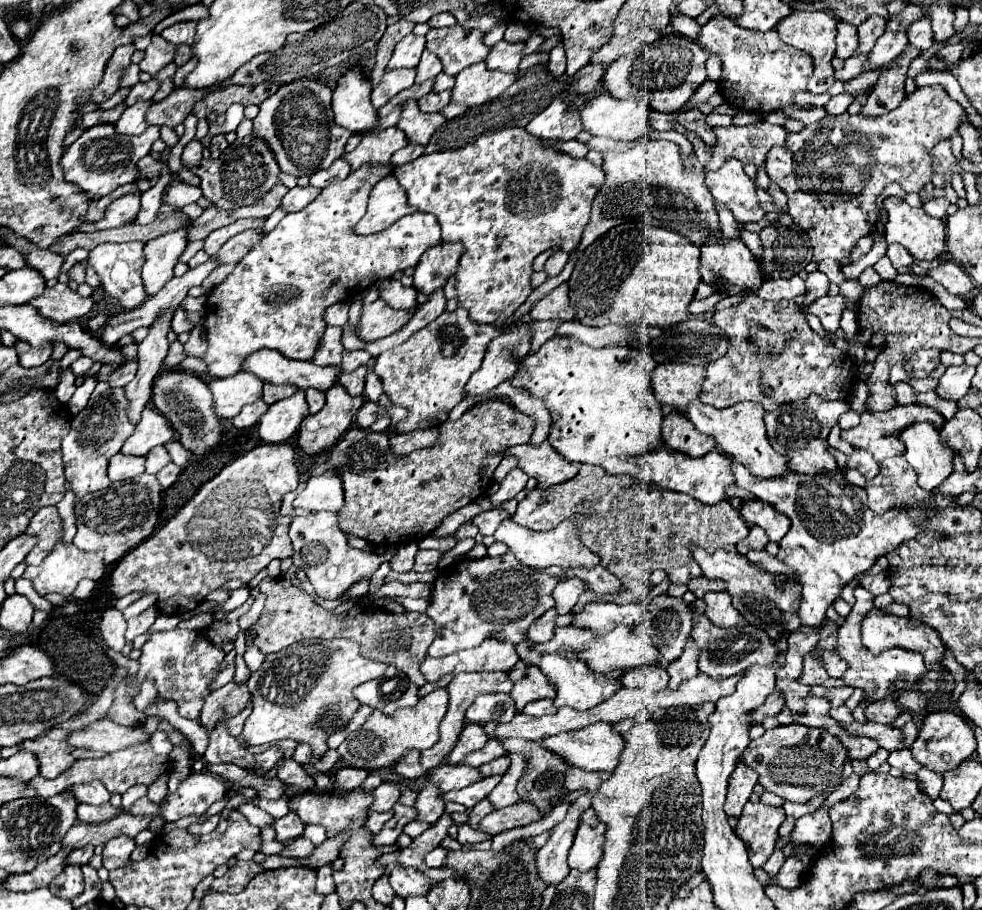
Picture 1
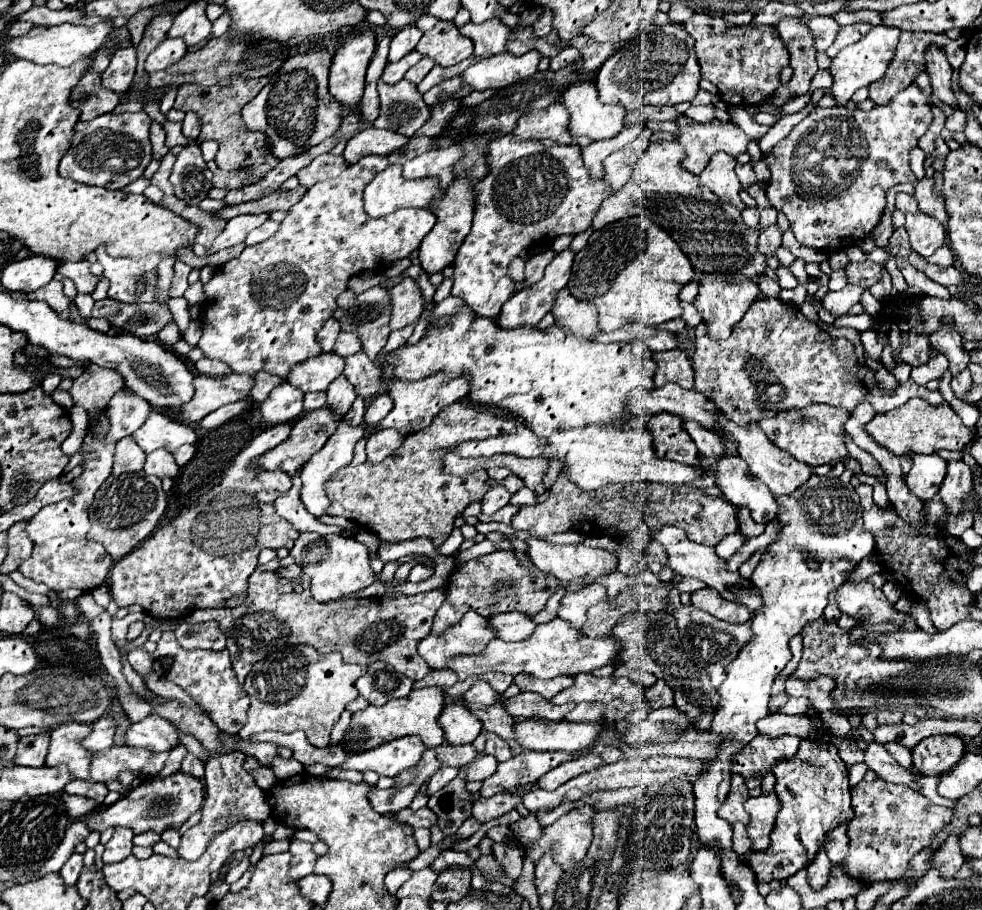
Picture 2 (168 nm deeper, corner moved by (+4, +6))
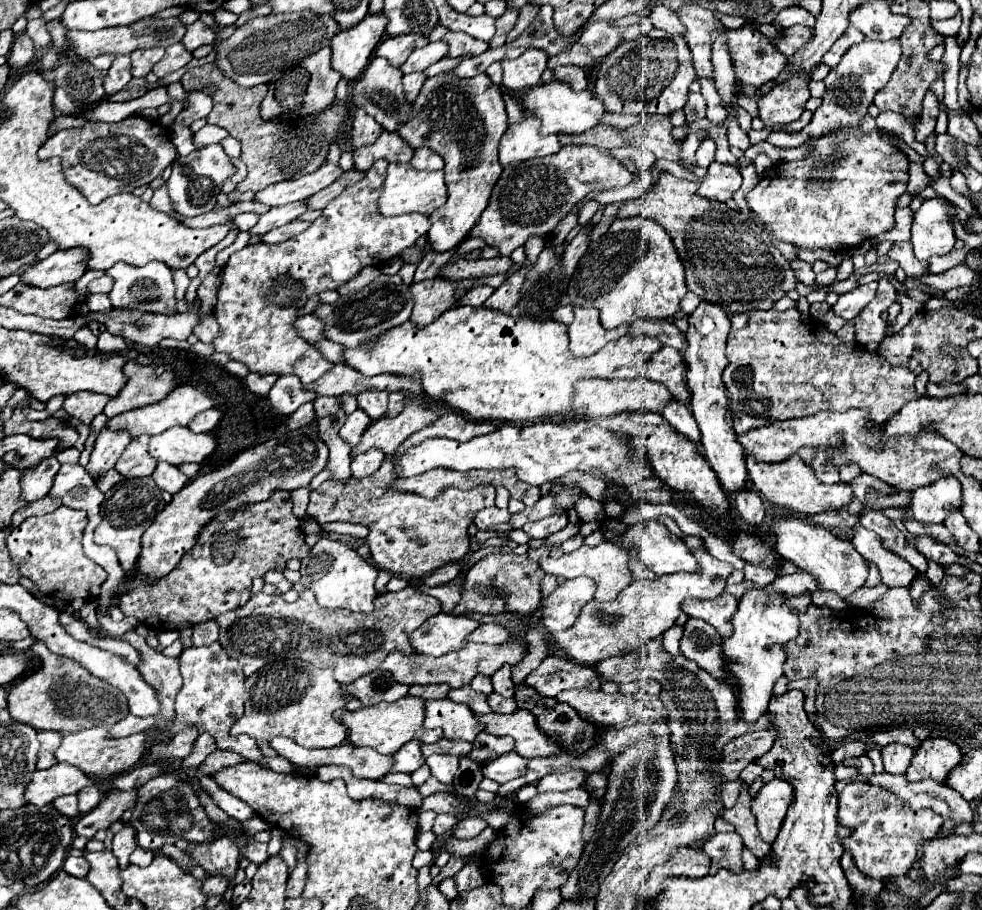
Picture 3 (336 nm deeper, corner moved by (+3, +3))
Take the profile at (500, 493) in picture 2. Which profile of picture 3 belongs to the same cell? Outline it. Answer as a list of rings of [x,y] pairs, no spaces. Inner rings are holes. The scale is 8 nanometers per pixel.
[[[487,507],[487,509],[481,509],[475,517],[475,525],[477,529],[485,531],[489,525],[497,525],[497,523],[507,523],[511,517],[509,509],[499,509],[499,507]]]

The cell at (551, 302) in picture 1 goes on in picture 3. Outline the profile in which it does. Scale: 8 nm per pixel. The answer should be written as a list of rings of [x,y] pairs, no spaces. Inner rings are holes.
[[[573,305],[575,319],[569,325],[569,339],[571,339],[571,351],[579,357],[587,357],[603,349],[609,341],[615,341],[627,333],[627,325],[617,329],[603,329],[599,323],[599,311],[595,309],[583,309]]]

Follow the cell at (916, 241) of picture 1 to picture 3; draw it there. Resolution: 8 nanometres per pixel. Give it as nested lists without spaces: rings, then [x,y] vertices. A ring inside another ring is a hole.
[[[939,197],[925,199],[913,213],[911,245],[917,259],[927,261],[933,255],[947,255],[953,249],[955,233],[949,225],[949,215],[955,215],[955,211],[947,211]]]

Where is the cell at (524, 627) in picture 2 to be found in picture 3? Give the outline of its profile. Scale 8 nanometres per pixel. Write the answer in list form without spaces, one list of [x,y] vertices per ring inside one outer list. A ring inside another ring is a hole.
[[[483,623],[467,637],[467,641],[471,641],[471,643],[505,643],[505,641],[509,641],[509,637],[511,637],[511,633],[507,629],[503,629],[495,623]]]

